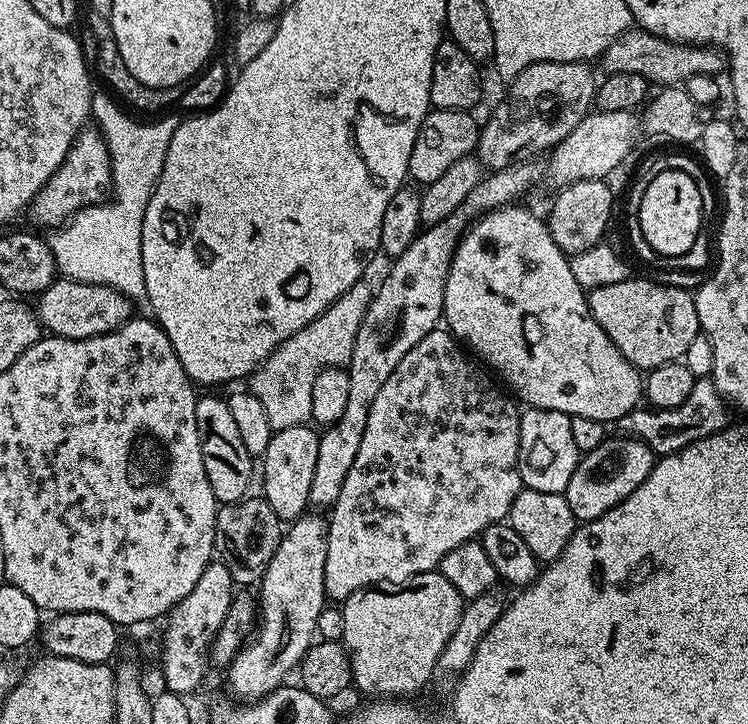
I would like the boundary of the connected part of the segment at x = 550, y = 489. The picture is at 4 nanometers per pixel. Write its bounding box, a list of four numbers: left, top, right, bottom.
[518,407,581,494]

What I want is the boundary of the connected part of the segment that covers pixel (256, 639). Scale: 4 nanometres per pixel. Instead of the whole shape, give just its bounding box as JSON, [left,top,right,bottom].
[227,514,328,702]

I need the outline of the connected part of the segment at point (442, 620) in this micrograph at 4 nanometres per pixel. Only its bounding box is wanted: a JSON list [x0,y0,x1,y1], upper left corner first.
[342,572,465,698]

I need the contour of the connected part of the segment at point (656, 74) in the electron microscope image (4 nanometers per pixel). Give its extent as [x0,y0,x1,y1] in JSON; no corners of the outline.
[602,26,726,86]

